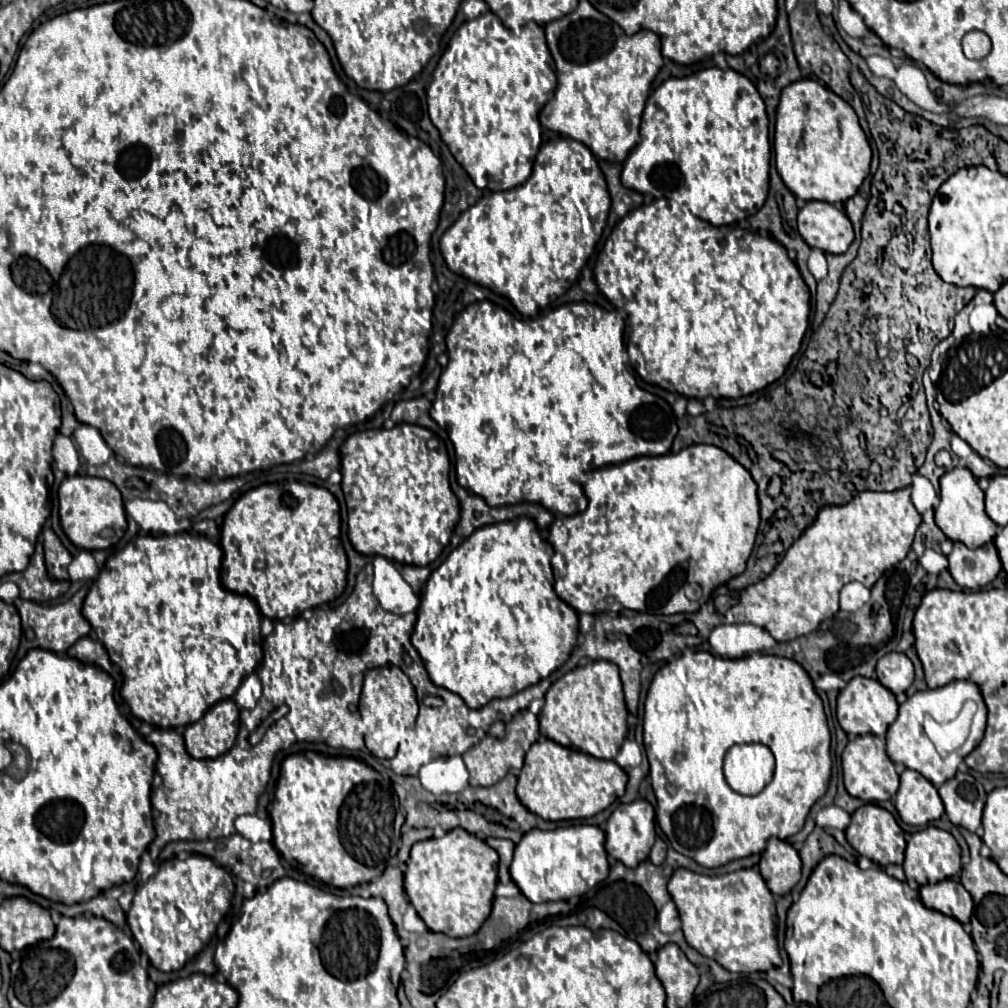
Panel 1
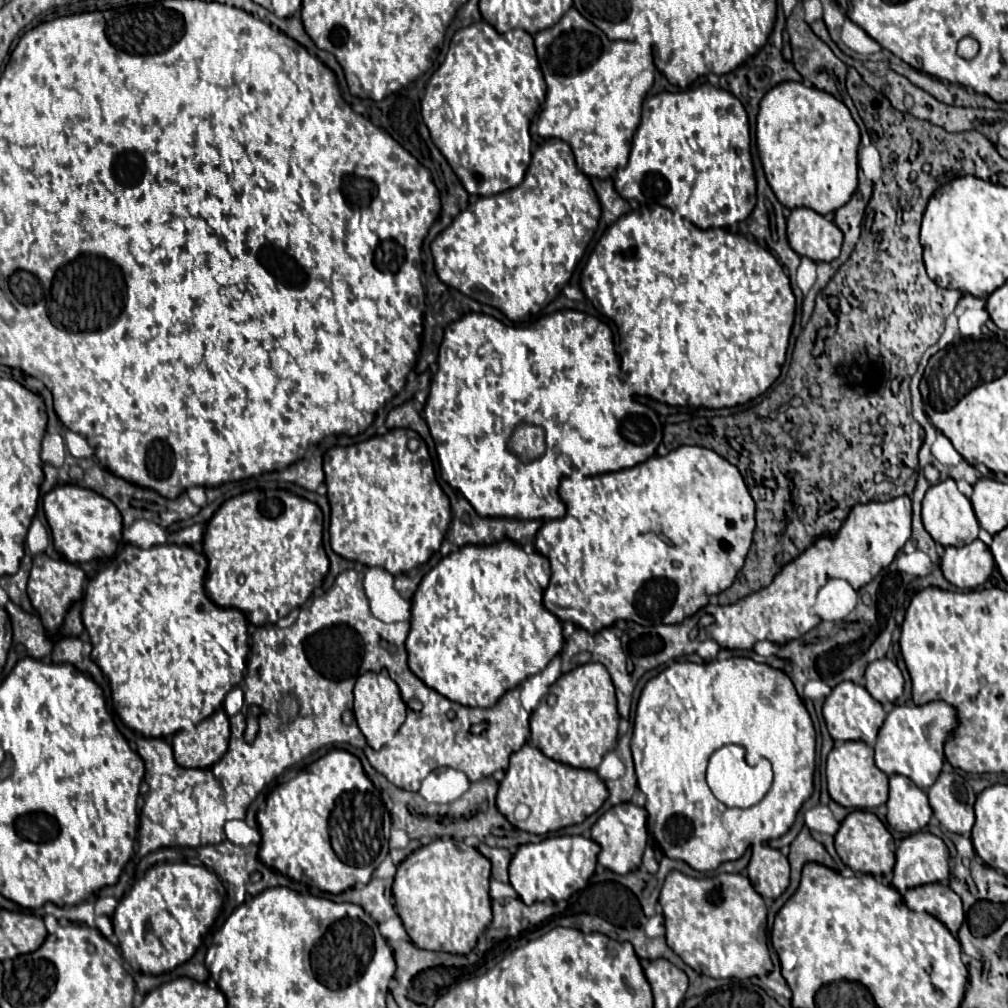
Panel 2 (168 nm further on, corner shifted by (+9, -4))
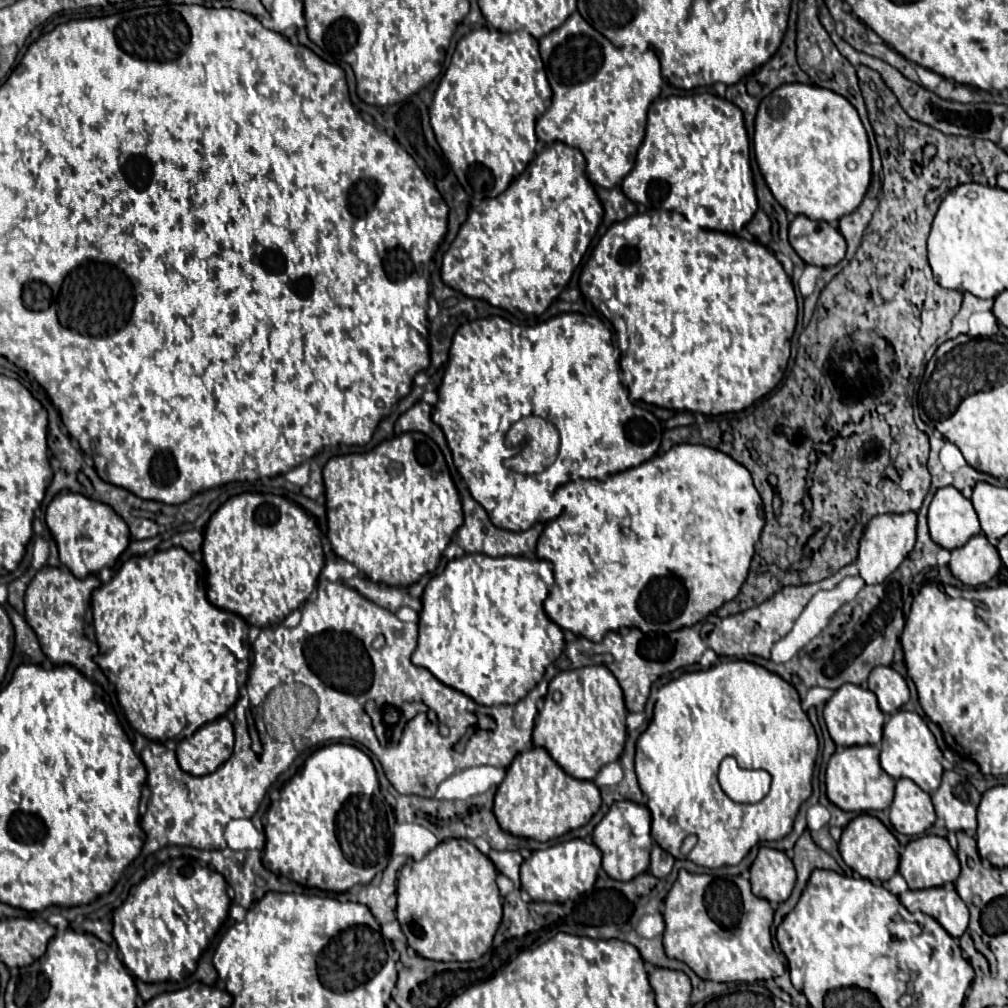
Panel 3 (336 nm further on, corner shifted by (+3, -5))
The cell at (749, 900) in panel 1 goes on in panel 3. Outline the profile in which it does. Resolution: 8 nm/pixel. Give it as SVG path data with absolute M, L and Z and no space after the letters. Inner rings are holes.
M679 870L675 884L667 894L663 918L665 918L663 946L665 946L667 956L683 960L703 980L755 982L755 980L767 980L767 978L781 976L785 970L771 942L773 908L767 900L757 898L751 892L749 880L741 876L715 878L709 874L691 874L687 870Z

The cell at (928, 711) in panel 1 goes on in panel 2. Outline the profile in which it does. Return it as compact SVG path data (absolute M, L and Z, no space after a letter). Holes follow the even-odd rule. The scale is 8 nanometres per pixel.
M933 701L933 703L921 705L921 707L895 705L893 711L885 717L885 723L877 735L875 765L887 775L893 775L893 773L905 775L919 789L927 791L941 773L943 743L955 725L957 725L955 709L943 701Z

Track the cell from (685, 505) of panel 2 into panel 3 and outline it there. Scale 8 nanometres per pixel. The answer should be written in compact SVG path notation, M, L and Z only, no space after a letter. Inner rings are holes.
M677 444L661 456L655 456L631 470L611 474L605 480L571 480L557 490L557 500L565 506L565 510L559 518L551 520L545 526L543 534L539 536L537 550L535 550L537 558L549 560L553 564L553 574L555 574L555 588L545 600L545 610L547 610L547 616L559 628L571 630L577 636L585 636L591 642L601 642L607 632L619 630L623 626L639 628L643 632L671 632L683 626L693 626L699 620L703 620L707 614L715 612L725 602L733 600L739 594L739 588L743 586L747 578L749 564L755 552L755 544L765 524L761 496L753 486L749 470L741 466L739 462L735 462L731 456L719 450L713 450L709 446L701 446L701 444Z

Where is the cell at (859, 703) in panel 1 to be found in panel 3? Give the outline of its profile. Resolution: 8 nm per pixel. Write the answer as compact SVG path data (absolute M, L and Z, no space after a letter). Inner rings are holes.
M843 684L839 690L835 690L833 698L827 702L823 710L823 718L837 746L859 746L859 744L877 746L881 742L885 714L881 712L877 698L875 694L871 694L871 690L865 690L855 684Z

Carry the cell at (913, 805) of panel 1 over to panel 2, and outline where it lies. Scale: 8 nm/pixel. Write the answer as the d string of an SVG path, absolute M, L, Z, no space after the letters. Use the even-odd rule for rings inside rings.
M903 775L889 777L889 801L887 801L887 823L899 833L917 833L923 829L933 811L927 795Z

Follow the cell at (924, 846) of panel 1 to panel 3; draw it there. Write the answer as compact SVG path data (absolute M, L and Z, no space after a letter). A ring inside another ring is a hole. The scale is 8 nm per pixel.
M927 834L905 846L899 874L911 890L935 888L957 880L959 860L945 838Z

